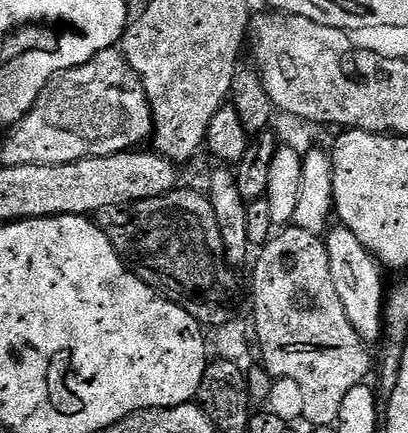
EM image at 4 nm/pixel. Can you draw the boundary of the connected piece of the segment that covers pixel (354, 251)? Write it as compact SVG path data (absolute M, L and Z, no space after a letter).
M334 225L324 235L323 241L327 256L331 260L331 280L335 283L335 292L339 292L339 301L347 312L347 320L351 320L351 328L355 328L361 341L366 344L382 341L387 297L387 286L381 283L382 267L377 259L367 252L367 248L359 244L355 234L345 226Z

